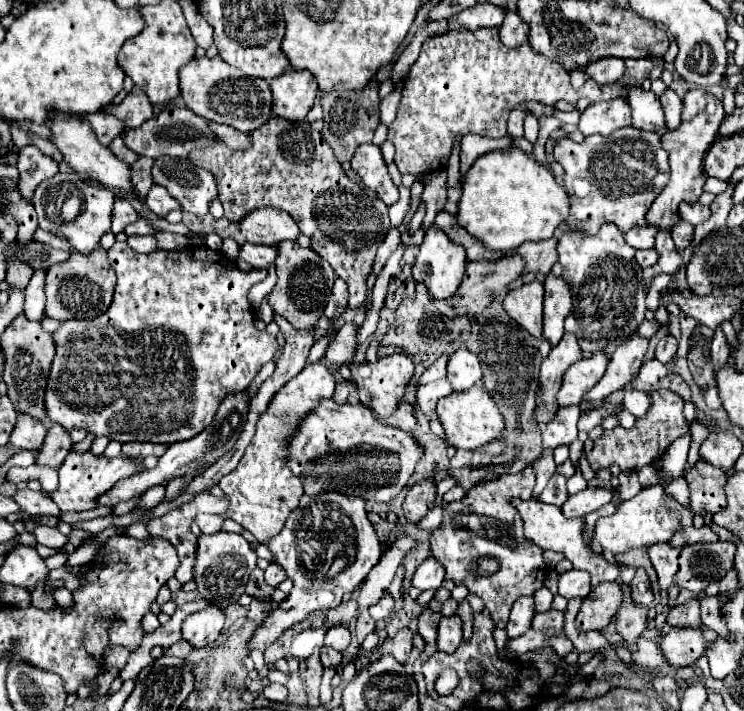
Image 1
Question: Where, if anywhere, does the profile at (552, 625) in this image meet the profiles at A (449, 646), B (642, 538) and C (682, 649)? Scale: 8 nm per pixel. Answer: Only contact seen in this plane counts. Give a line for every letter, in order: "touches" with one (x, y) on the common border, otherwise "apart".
A: apart
B: apart
C: apart

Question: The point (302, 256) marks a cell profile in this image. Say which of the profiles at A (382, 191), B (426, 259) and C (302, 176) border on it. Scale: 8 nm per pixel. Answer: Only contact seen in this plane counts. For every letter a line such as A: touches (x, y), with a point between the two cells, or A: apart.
A: apart
B: apart
C: touches (324, 259)

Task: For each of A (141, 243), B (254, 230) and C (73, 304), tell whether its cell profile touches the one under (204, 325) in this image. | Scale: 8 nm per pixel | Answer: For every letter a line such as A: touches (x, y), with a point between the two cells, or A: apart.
A: touches (138, 251)
B: apart
C: touches (112, 295)

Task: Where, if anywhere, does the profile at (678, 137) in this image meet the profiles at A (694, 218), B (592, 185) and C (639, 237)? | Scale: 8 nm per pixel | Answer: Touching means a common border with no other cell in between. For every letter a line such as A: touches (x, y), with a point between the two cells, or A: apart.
A: touches (684, 202)
B: touches (668, 177)
C: touches (652, 227)

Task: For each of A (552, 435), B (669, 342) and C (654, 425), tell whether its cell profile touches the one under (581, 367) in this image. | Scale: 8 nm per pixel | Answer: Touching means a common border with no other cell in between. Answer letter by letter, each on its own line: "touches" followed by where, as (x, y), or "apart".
A: touches (569, 406)
B: apart
C: apart

